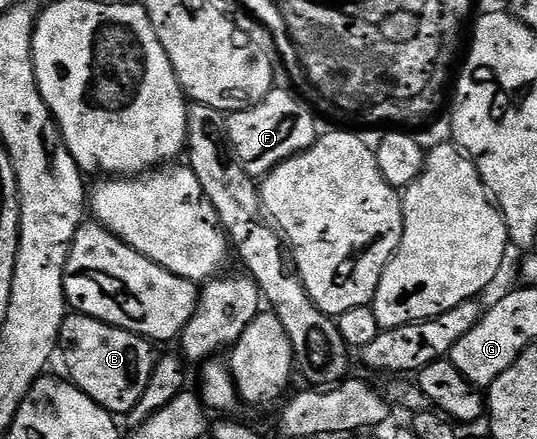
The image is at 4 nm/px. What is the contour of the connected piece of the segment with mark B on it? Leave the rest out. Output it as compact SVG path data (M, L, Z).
M78 314L68 315L64 319L63 328L59 331L59 348L61 356L63 352L64 362L67 363L66 375L70 383L112 414L129 413L133 410L133 406L137 406L137 402L141 402L141 394L145 394L145 386L149 386L149 378L157 363L157 355L155 356L154 350L151 349L154 348L152 341L139 336L136 332Z

